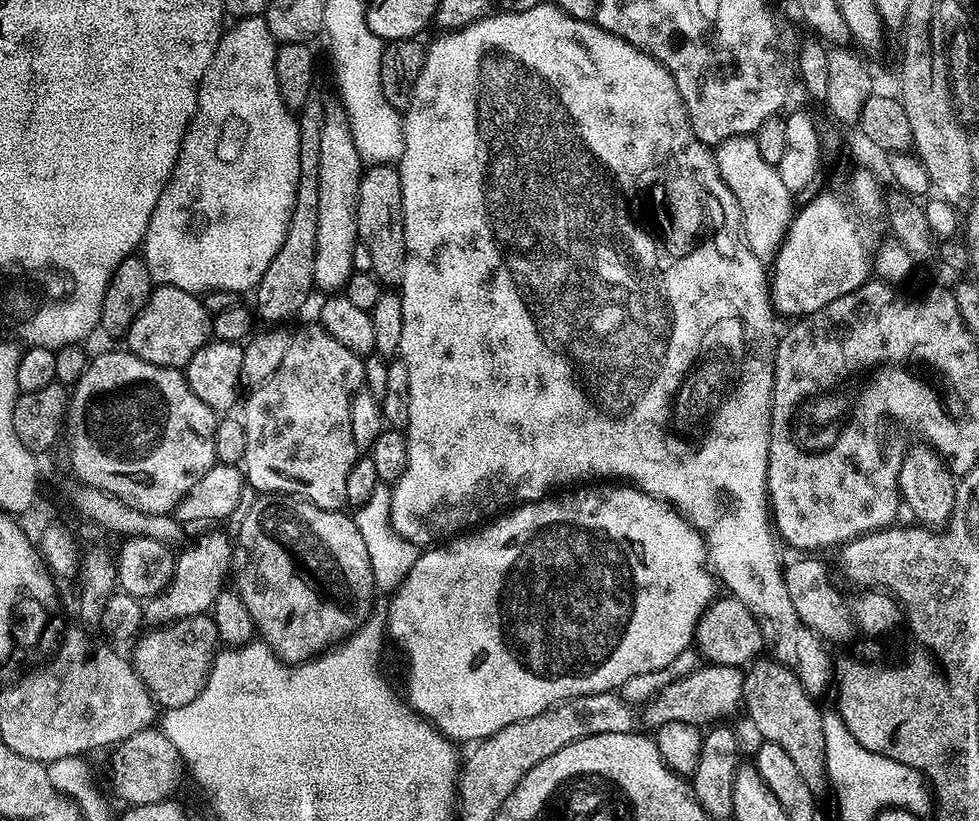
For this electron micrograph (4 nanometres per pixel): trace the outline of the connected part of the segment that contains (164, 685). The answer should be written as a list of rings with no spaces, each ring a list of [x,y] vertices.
[[[211,615],[187,616],[151,630],[153,632],[145,631],[135,641],[136,649],[130,652],[132,669],[161,709],[181,708],[194,702],[208,683],[212,662],[218,651],[220,635]]]

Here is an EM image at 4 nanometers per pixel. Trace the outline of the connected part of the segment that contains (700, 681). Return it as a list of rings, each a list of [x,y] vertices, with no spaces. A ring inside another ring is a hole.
[[[705,663],[697,666],[693,672],[670,682],[662,690],[658,690],[646,701],[643,701],[640,716],[648,730],[666,726],[666,722],[690,722],[697,726],[709,725],[717,718],[728,715],[739,709],[744,695],[744,672],[734,666]]]

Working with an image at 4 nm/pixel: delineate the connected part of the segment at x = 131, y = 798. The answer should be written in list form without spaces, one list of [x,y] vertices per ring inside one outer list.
[[[155,727],[144,728],[138,734],[123,740],[121,744],[115,745],[111,749],[112,755],[112,788],[125,801],[125,805],[133,804],[153,804],[159,800],[169,799],[176,788],[176,779],[180,776],[182,769],[181,756],[174,750],[170,738],[166,738],[164,733]]]

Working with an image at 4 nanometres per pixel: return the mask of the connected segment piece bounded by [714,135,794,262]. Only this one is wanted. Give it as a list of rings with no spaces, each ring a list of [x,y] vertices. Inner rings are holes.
[[[755,135],[735,136],[722,144],[715,145],[714,155],[718,174],[722,182],[734,194],[740,207],[740,220],[744,223],[744,241],[750,246],[754,258],[771,262],[784,241],[784,235],[792,225],[794,194],[786,190],[782,174],[778,174],[775,164],[766,162],[758,150]]]

